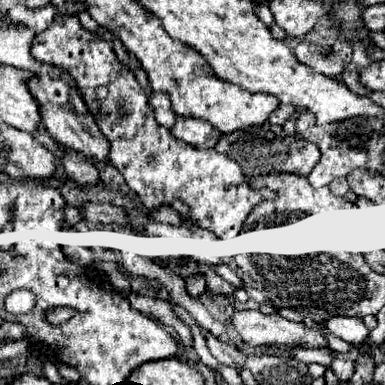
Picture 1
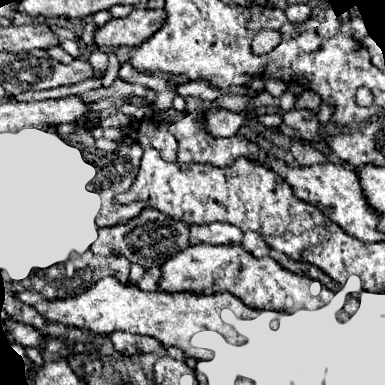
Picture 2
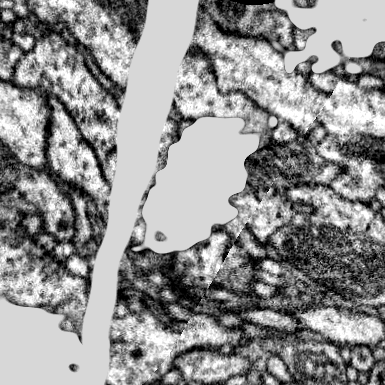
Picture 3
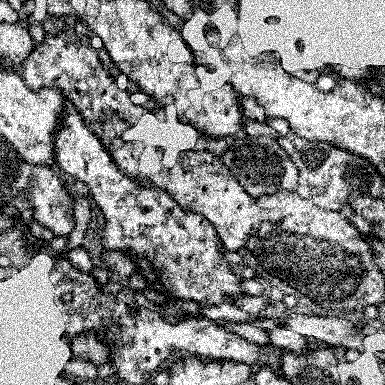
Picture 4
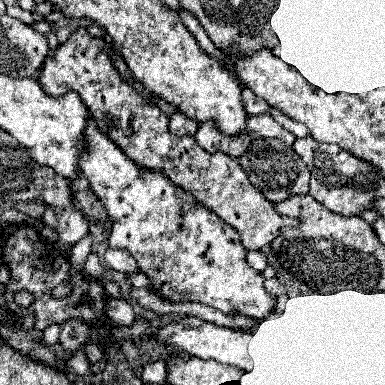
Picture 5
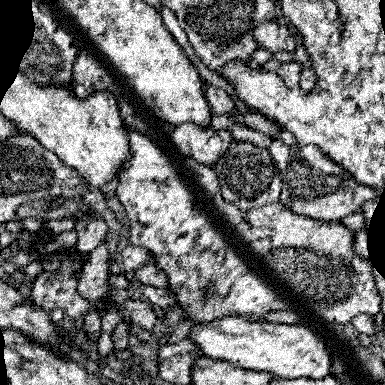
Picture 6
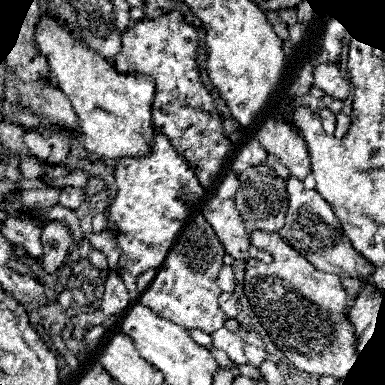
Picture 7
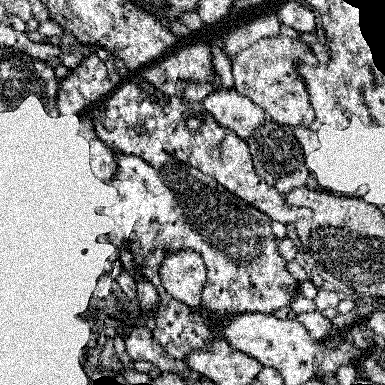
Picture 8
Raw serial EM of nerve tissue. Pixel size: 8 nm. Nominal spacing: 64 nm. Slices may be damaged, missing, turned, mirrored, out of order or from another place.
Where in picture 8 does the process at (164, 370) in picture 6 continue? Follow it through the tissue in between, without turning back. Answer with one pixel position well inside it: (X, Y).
(163, 205)

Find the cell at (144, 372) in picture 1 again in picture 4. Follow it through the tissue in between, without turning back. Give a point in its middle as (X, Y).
(196, 375)

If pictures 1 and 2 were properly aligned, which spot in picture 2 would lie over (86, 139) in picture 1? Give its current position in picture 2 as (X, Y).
(321, 189)

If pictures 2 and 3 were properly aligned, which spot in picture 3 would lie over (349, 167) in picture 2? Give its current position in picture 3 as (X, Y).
(43, 164)

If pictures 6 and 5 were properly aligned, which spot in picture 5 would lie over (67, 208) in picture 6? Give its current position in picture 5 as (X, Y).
(43, 209)

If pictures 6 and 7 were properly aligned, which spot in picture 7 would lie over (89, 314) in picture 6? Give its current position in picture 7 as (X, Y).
(46, 265)

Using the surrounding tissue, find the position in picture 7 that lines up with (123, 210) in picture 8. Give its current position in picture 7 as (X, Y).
(142, 195)

